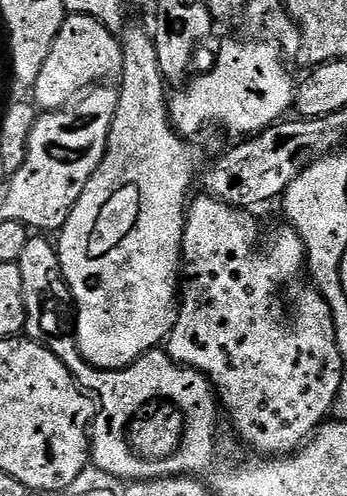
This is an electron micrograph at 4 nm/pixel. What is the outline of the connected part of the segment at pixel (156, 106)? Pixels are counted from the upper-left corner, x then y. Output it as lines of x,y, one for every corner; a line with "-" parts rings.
128,26
122,32
121,42
123,44
123,69
121,80
123,87
119,91
119,104
117,113
113,117
113,125
107,142
107,152
93,177
89,177
89,185
85,185
85,193
73,205
73,213
69,213
69,221
65,221
63,230
58,232
57,250
59,252
59,264
63,270
63,279
71,290
73,307
77,314
75,321
75,338
79,341
79,352
85,359
99,368
101,371
120,371
122,367
128,367
133,361
137,361
147,351
154,351
170,336
179,316
179,305
177,300
181,295
181,256
183,253
183,220
189,206
189,194
187,190
191,182
196,182
200,174
199,151
194,147
194,142
188,141
171,126
169,114
169,91
165,86
165,80
158,67
157,49
154,45
152,32
146,27

